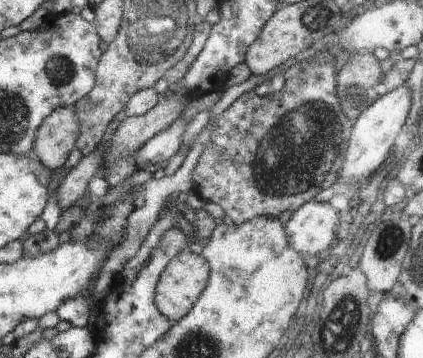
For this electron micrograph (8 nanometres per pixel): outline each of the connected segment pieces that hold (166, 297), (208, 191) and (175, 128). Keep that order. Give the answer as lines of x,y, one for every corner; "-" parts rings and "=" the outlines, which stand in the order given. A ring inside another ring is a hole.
188,249
176,254
160,275
155,288
155,303
160,314
166,316
166,318
173,323
182,320
182,318
190,312
190,309
202,294
208,282
208,277
209,264
204,260
202,255
192,253
=
324,49
290,66
284,78
282,91
271,91
266,96
257,95
254,89
247,91
217,116
212,140
192,172
194,190
207,202
218,204
237,226
255,216
278,218
286,210
298,210
320,191
330,188
344,164
353,124
342,113
337,96
336,58
=
180,117
172,122
170,128
149,138
134,155
135,160
138,163
168,162
182,146
182,134
184,134
188,122
190,120

